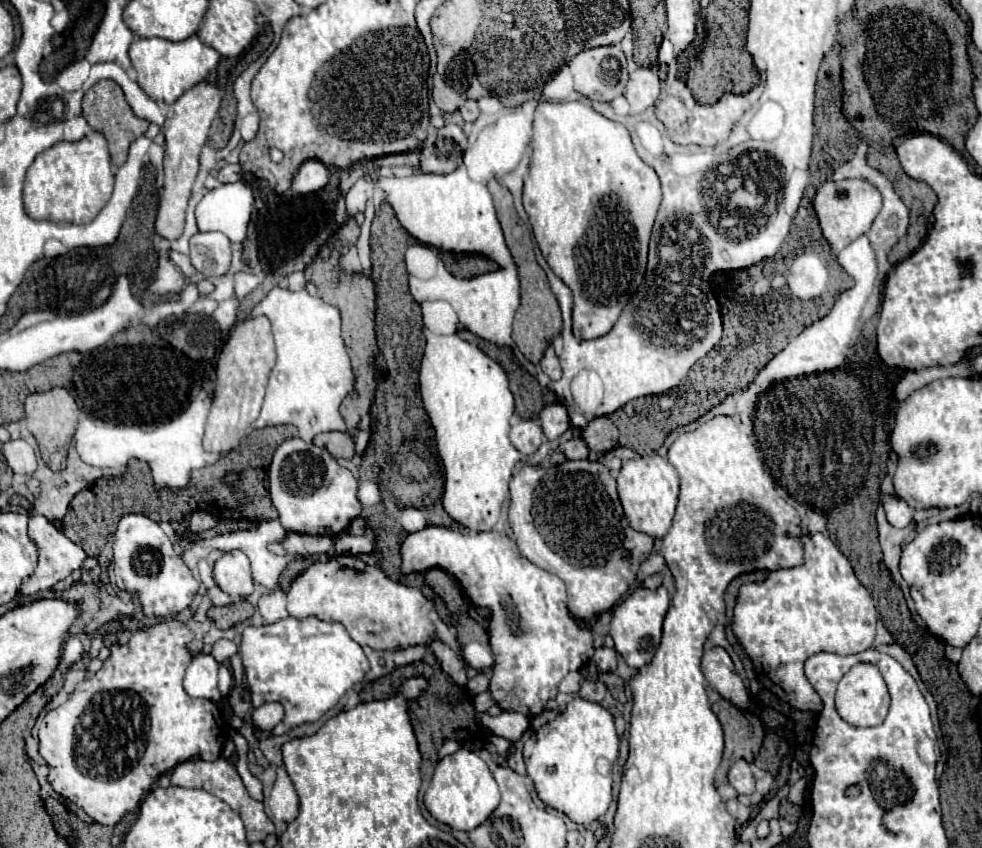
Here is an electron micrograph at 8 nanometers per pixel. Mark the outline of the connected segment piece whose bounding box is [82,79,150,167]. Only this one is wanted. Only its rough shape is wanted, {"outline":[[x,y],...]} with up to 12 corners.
{"outline":[[98,81],[82,115],[102,131],[114,165],[142,137],[148,121],[134,115],[118,83]]}

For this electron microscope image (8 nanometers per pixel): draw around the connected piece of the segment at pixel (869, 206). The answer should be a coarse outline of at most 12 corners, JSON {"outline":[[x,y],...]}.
{"outline":[[862,179],[826,181],[814,209],[838,253],[870,225],[882,195]]}

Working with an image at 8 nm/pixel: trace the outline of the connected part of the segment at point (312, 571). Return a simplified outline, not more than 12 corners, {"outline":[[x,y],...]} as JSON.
{"outline":[[350,555],[310,565],[292,617],[378,651],[428,645],[432,603]]}

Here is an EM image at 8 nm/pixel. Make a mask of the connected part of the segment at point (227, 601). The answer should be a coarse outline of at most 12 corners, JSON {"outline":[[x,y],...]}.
{"outline":[[218,587],[208,589],[214,605],[232,605],[228,593]]}

